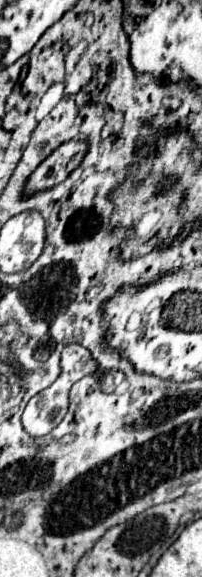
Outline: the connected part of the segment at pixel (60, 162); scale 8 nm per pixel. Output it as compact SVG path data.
M72 139L62 143L50 157L46 157L38 169L28 179L28 191L48 189L60 181L64 181L84 159L88 153L88 143L84 139Z

